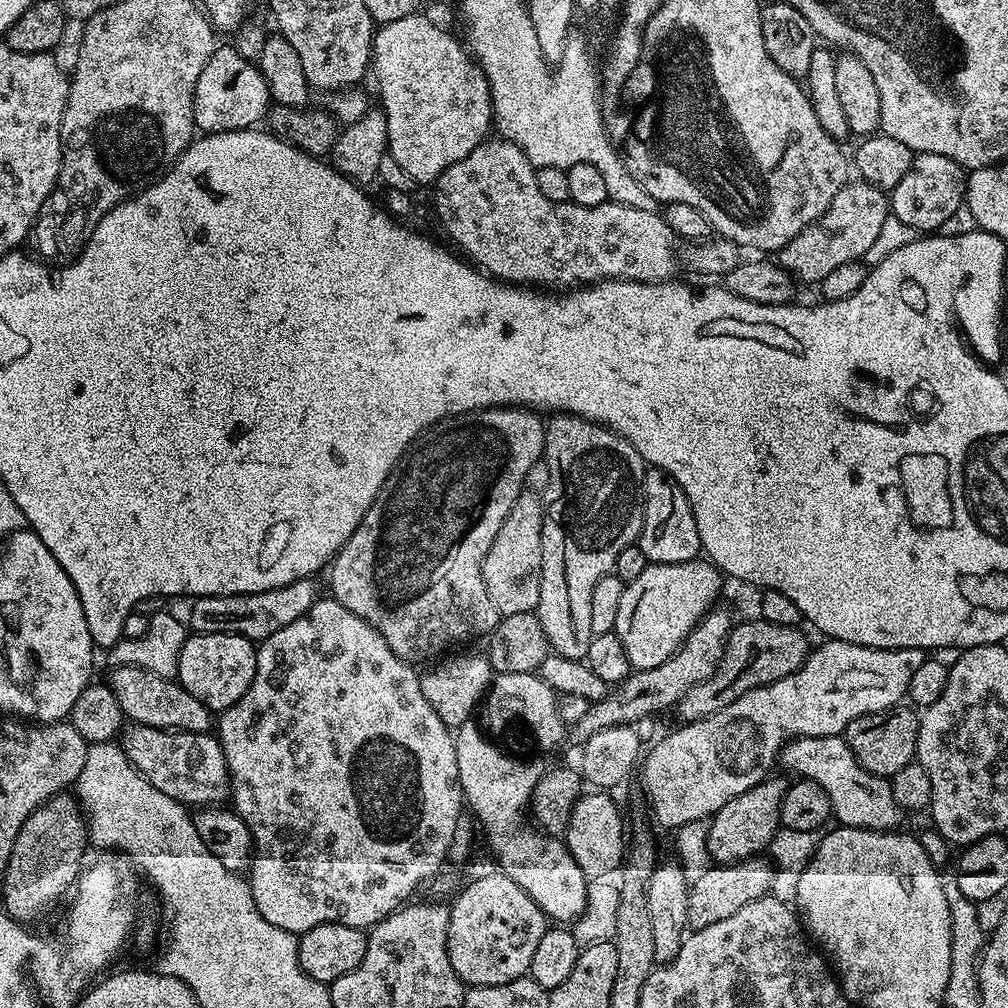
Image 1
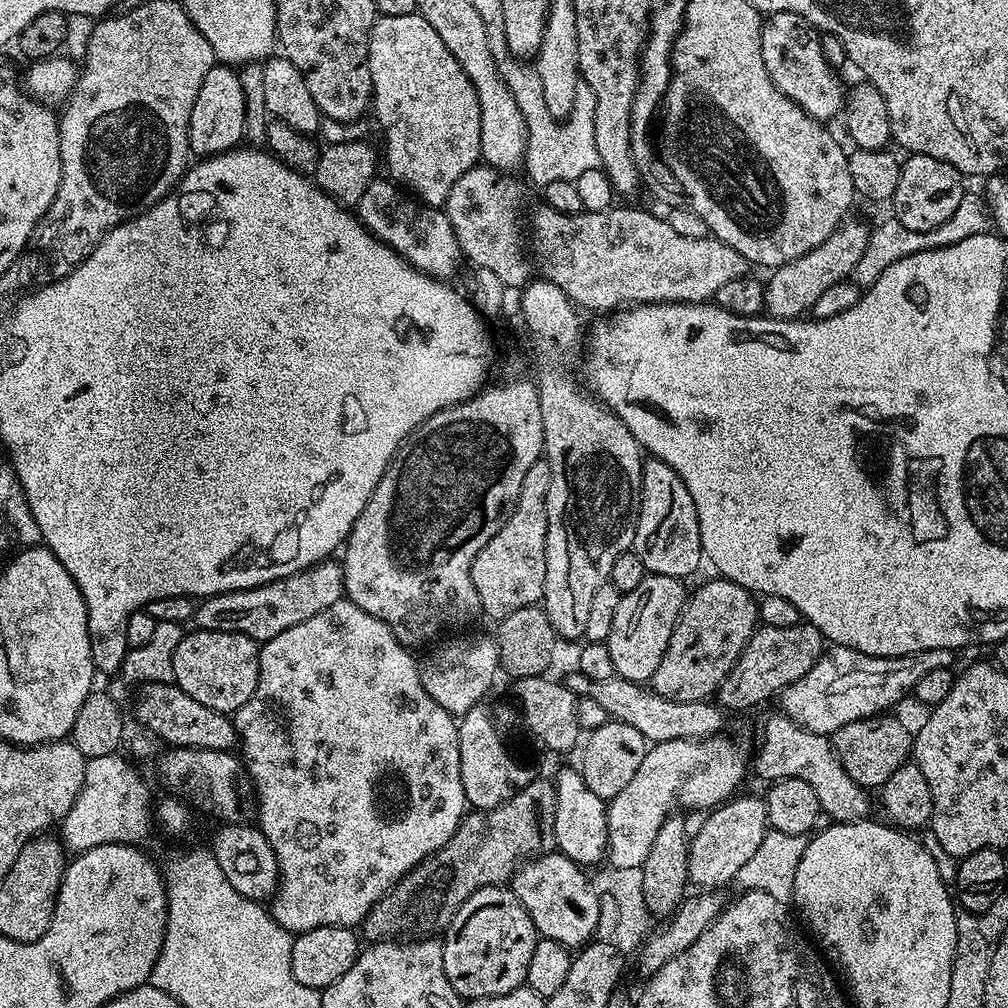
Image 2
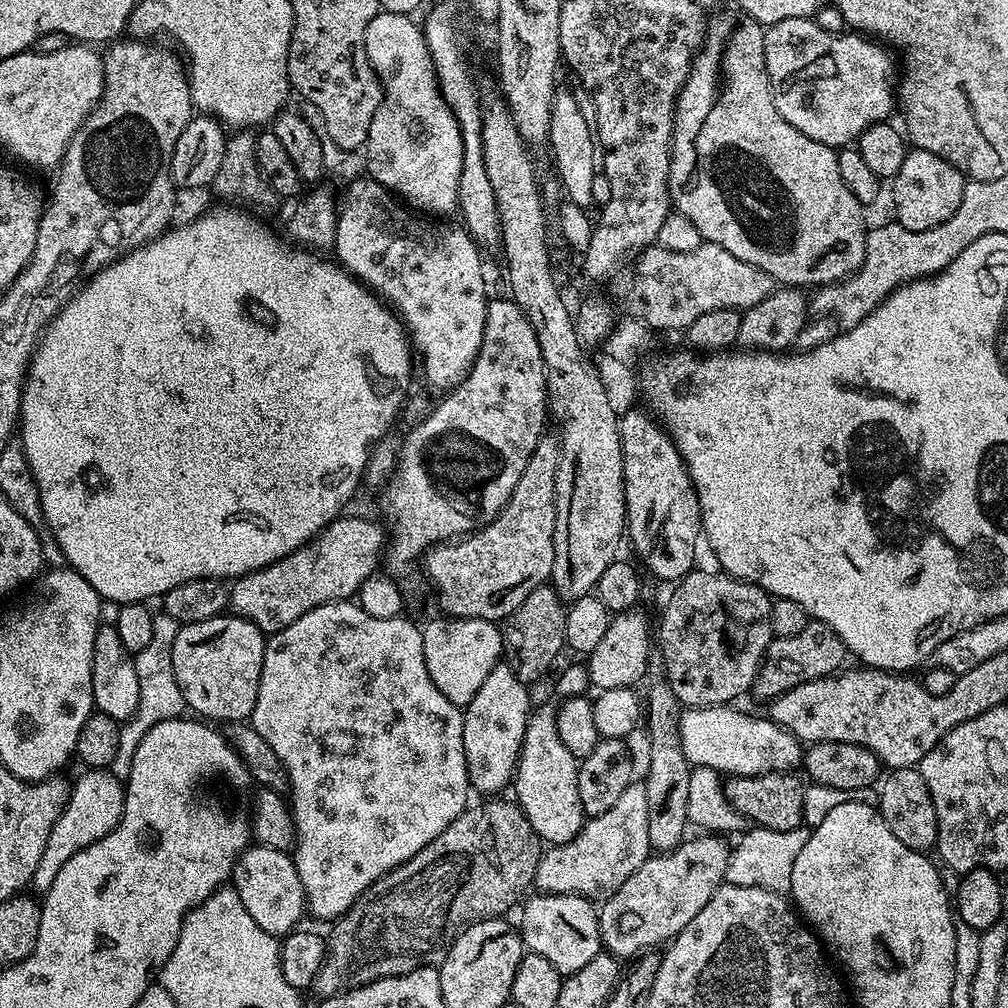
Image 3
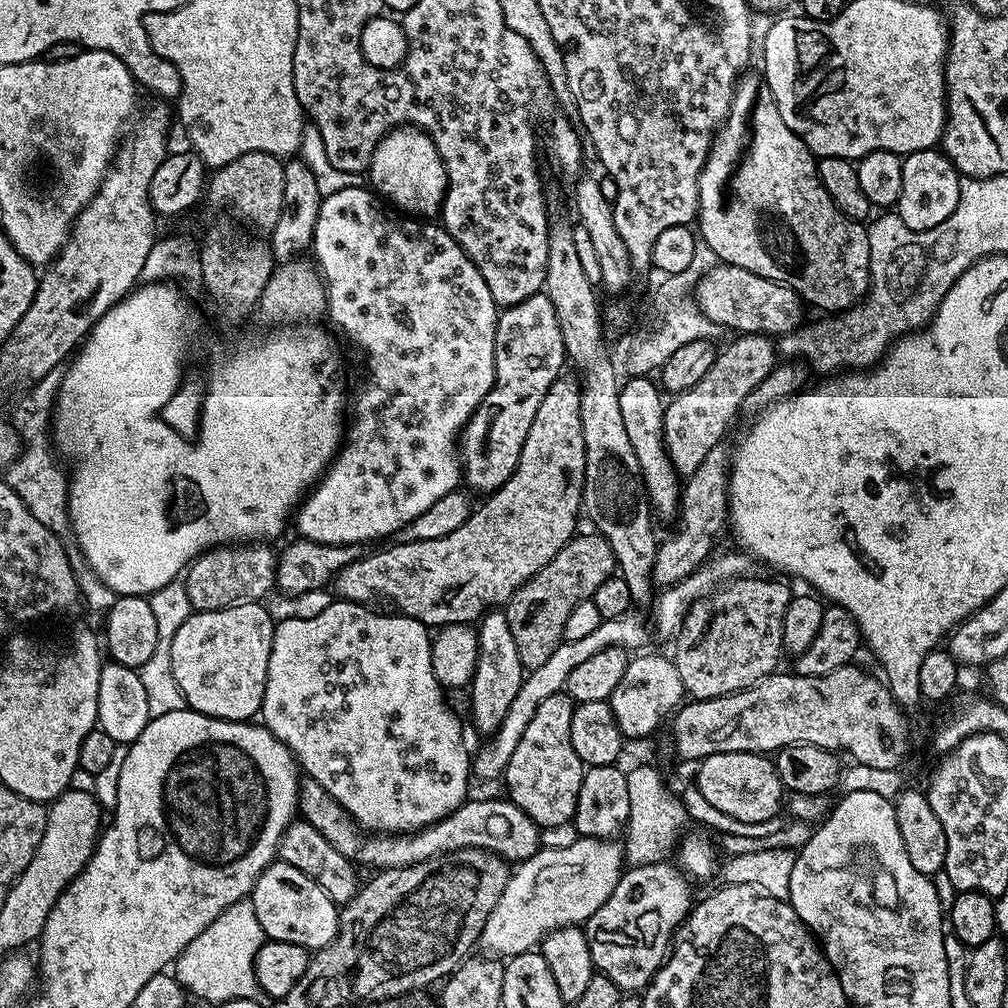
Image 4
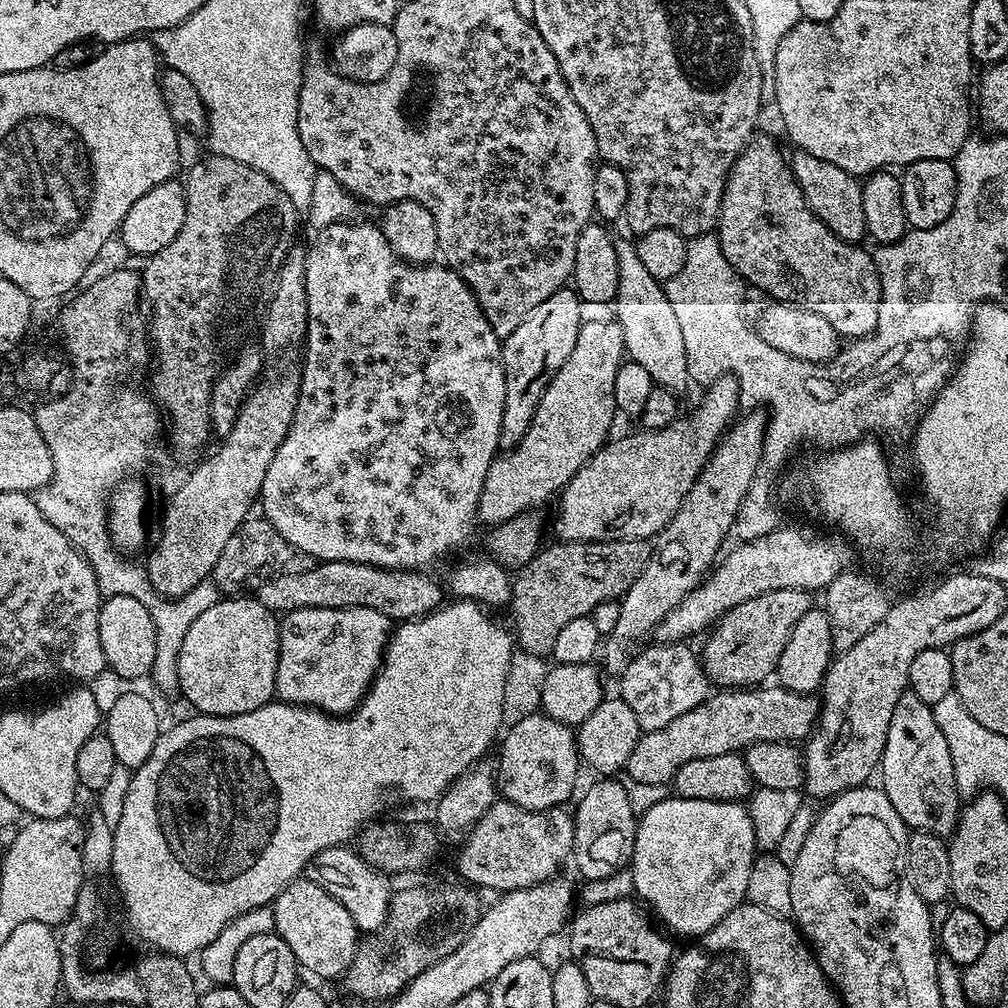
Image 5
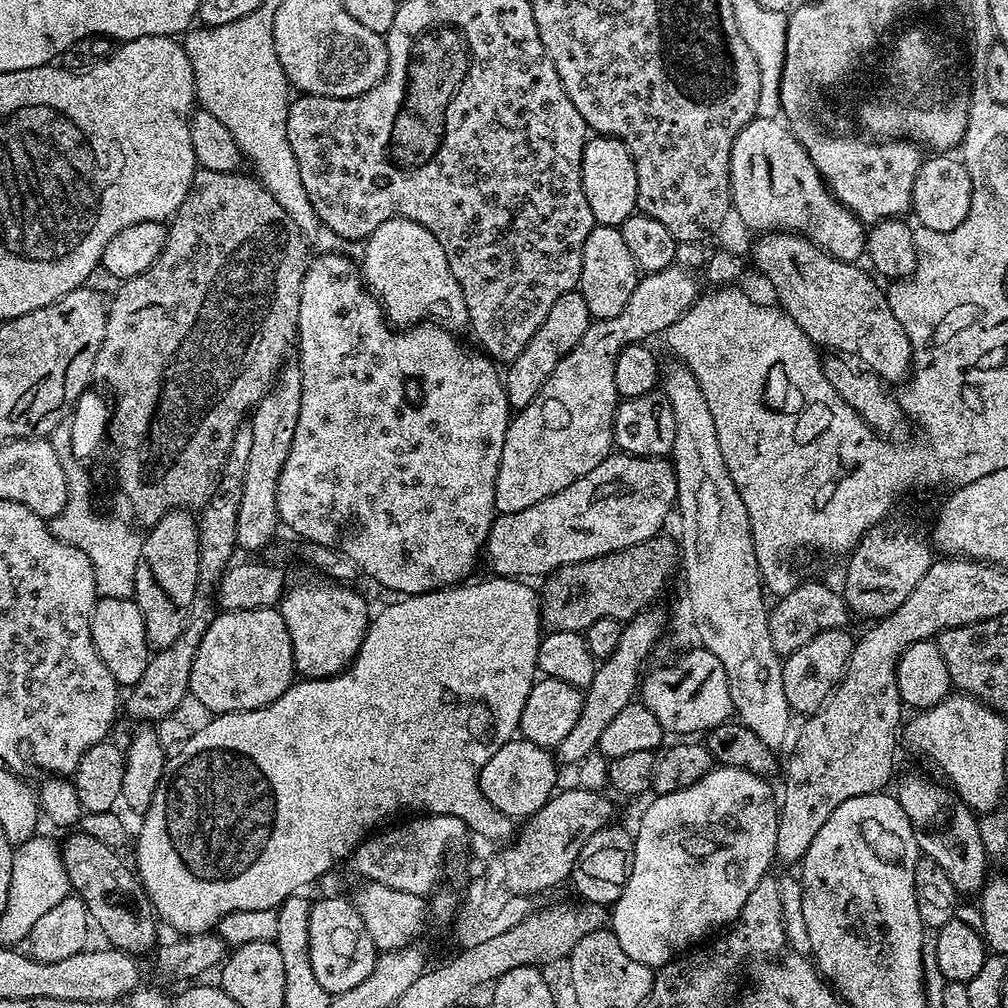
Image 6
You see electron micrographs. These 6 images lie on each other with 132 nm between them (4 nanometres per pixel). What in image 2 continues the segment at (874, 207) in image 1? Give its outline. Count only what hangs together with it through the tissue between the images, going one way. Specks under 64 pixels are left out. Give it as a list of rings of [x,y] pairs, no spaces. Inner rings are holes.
[[[841,223],[822,246],[814,246],[814,250],[807,252],[792,264],[783,264],[775,269],[772,276],[766,280],[764,289],[764,308],[767,315],[774,320],[795,320],[811,313],[814,302],[829,286],[851,277],[854,266],[858,266],[858,258],[862,258],[862,250],[866,250],[869,229],[860,224]]]

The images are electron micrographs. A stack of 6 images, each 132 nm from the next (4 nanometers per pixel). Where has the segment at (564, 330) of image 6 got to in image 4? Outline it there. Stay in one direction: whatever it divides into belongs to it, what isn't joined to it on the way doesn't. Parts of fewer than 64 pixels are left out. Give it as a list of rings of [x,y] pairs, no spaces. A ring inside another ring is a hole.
[[[543,290],[497,315],[494,386],[468,419],[458,441],[462,480],[469,489],[491,494],[514,474],[522,442],[526,442],[526,434],[534,426],[534,414],[538,414],[538,406],[542,406],[542,398],[546,398],[552,383],[565,371],[564,360],[566,364],[558,314],[554,314],[554,306],[550,306],[550,298]]]

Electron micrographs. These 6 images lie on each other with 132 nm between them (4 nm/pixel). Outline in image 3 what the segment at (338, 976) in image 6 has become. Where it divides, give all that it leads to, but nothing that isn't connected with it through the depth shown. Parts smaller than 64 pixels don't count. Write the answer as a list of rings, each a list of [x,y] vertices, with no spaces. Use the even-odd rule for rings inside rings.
[[[253,843],[244,849],[232,868],[231,887],[236,889],[238,898],[242,898],[242,906],[250,913],[250,918],[277,938],[293,931],[296,924],[306,916],[304,887],[298,878],[298,870],[294,866],[288,852],[279,852],[267,848],[264,844]]]

